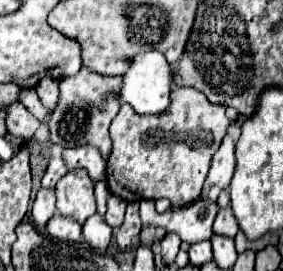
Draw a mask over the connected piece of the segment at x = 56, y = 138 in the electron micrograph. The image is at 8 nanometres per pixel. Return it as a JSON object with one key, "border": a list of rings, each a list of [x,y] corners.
{"border":[[[81,68],[75,76],[59,78],[59,100],[47,118],[51,142],[63,148],[73,148],[77,144],[93,144],[107,160],[111,154],[109,124],[119,112],[117,88],[121,88],[119,76],[97,76],[95,72],[89,72],[89,68]]]}

